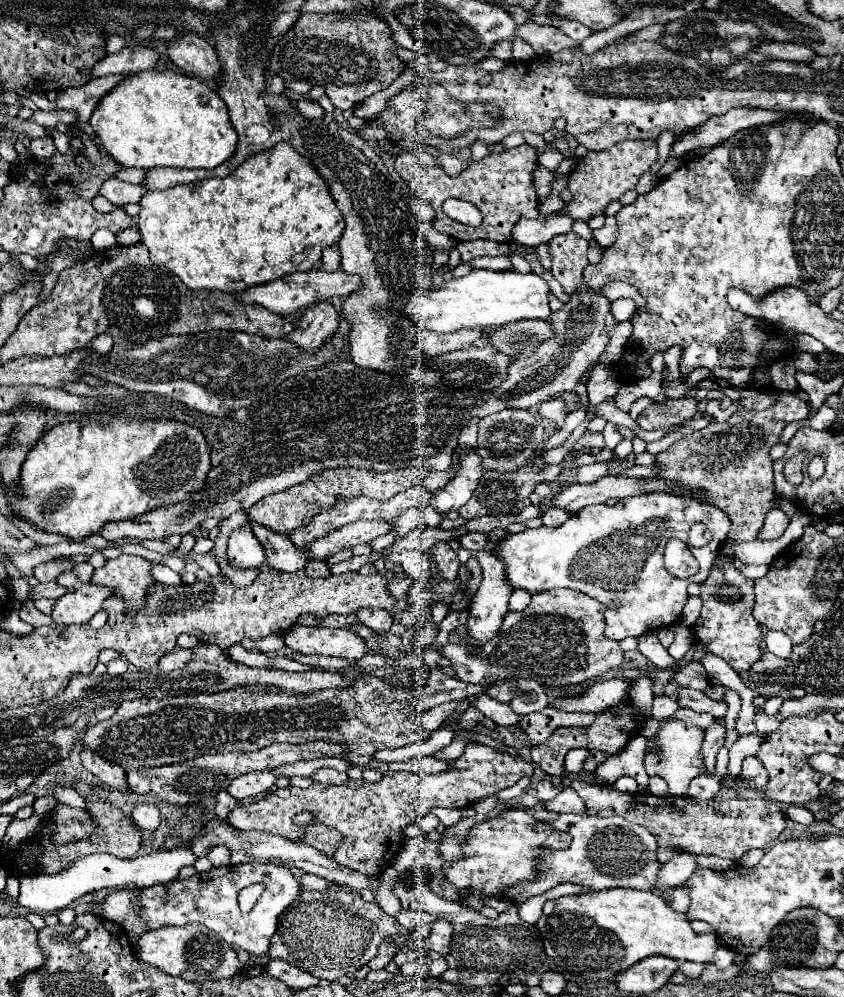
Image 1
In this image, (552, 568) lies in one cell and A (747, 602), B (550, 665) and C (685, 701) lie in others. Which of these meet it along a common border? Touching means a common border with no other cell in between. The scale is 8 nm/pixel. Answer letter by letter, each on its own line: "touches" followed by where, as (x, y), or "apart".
A: touches (709, 571)
B: touches (590, 597)
C: apart

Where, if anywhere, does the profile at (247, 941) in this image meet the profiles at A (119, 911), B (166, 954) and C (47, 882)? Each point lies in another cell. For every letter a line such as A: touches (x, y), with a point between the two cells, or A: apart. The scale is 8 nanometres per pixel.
A: touches (138, 914)
B: touches (203, 926)
C: touches (165, 883)

